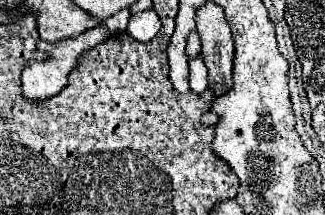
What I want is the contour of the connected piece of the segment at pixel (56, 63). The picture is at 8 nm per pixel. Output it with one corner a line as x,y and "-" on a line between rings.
99,25
99,27
93,27
85,33
81,33
79,37
71,37
71,39
65,39
63,43
47,43
47,41
39,41
39,49
49,53
51,59
49,61
29,61
21,73
21,89
23,89
23,95
29,99
29,101
43,101
43,99
49,99
53,95
57,95
61,89
65,89
65,83
69,79
69,73
73,71
73,67
77,67
77,59
85,53
85,51
91,51
93,47
97,47
99,43
103,43
105,39
109,37
109,29

